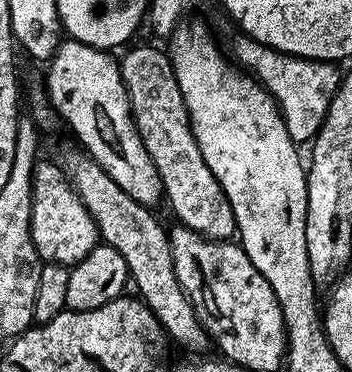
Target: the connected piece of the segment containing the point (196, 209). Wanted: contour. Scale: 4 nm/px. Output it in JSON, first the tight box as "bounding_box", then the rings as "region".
{"bounding_box":[120,47,237,240],"region":[[[132,47],[124,52],[125,56],[120,56],[121,79],[125,82],[129,110],[133,112],[133,122],[137,124],[141,143],[147,149],[149,159],[161,178],[164,202],[166,204],[169,202],[170,209],[177,214],[176,222],[180,226],[199,233],[204,239],[232,240],[237,235],[235,213],[231,213],[231,205],[219,181],[215,181],[211,169],[207,169],[203,153],[199,153],[199,145],[195,141],[193,130],[189,128],[189,110],[183,101],[183,93],[179,93],[179,81],[175,81],[173,62],[162,48],[160,51],[157,47]]]}

